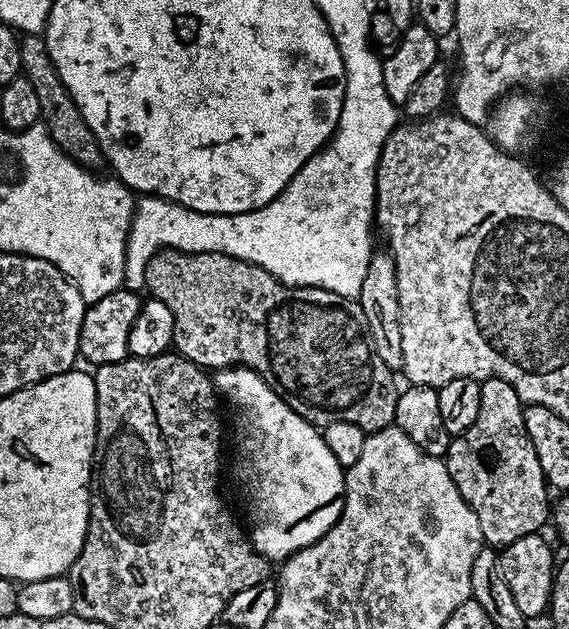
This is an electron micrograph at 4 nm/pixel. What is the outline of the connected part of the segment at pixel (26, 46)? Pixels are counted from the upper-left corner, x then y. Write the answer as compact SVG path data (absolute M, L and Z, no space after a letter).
M24 34L20 38L20 69L23 77L30 80L35 94L38 95L40 122L48 130L55 146L86 171L95 171L95 166L103 167L106 159L100 150L100 142L86 124L82 112L78 112L78 104L74 104L66 84L62 84L62 76L58 76L54 60L50 60L50 52L44 37L39 34Z

